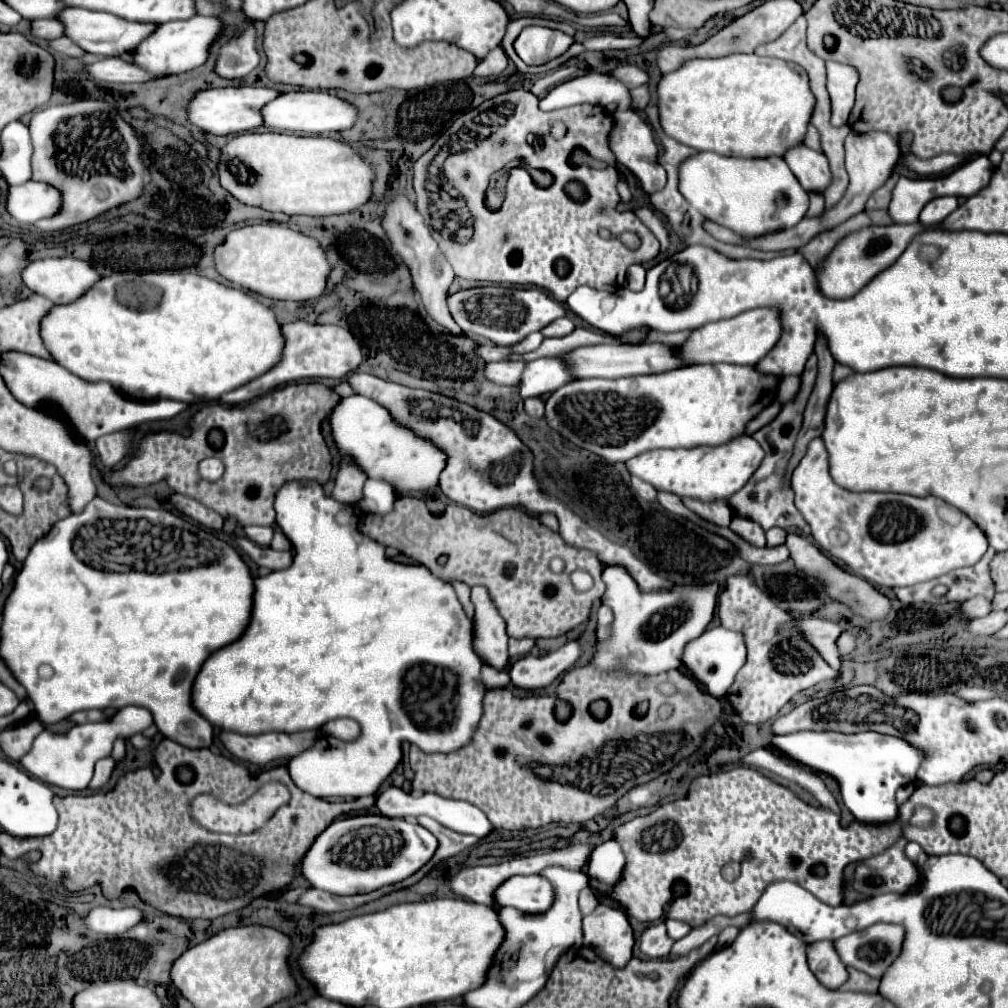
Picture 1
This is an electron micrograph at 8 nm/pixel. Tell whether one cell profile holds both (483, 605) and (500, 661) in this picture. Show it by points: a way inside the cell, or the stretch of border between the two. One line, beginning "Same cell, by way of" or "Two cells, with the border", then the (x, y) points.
Same cell, by way of (493, 656)

